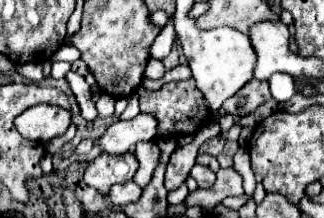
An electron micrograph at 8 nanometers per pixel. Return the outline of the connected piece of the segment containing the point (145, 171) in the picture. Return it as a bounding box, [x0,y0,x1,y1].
[133,140,161,188]

